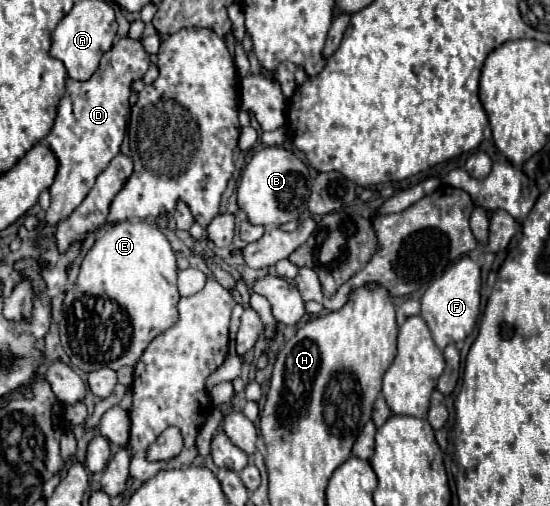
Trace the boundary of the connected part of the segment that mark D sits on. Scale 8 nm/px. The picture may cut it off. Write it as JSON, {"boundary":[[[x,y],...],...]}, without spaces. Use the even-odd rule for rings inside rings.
{"boundary":[[[123,37],[101,57],[97,71],[87,81],[67,79],[67,91],[59,103],[55,125],[47,135],[47,143],[59,159],[59,169],[55,183],[49,189],[51,207],[47,209],[47,225],[41,229],[43,235],[53,235],[57,223],[71,215],[71,211],[91,191],[97,175],[119,153],[121,141],[126,135],[131,83],[143,79],[149,65],[149,53],[143,49],[141,39]]]}

